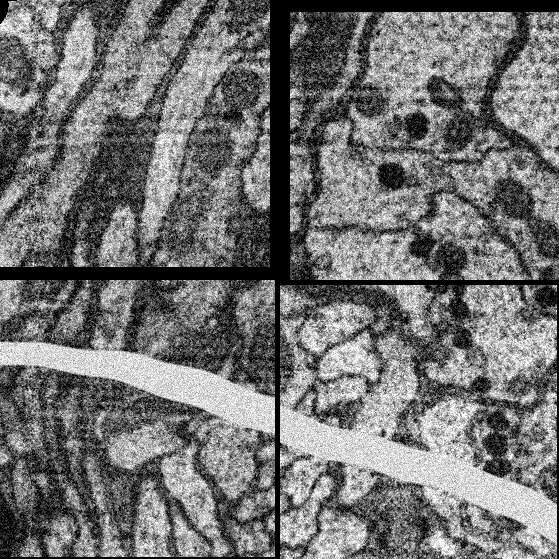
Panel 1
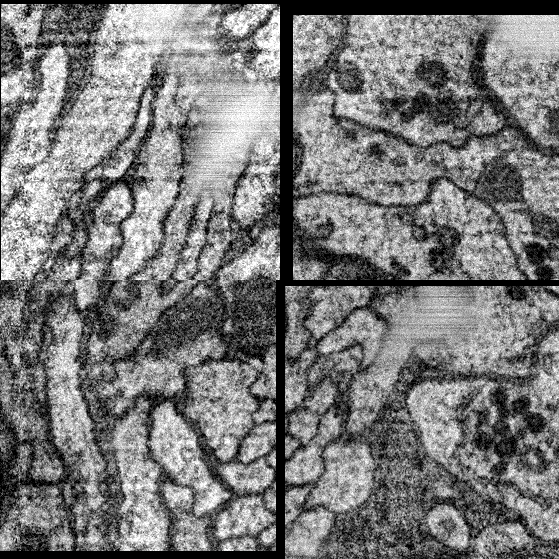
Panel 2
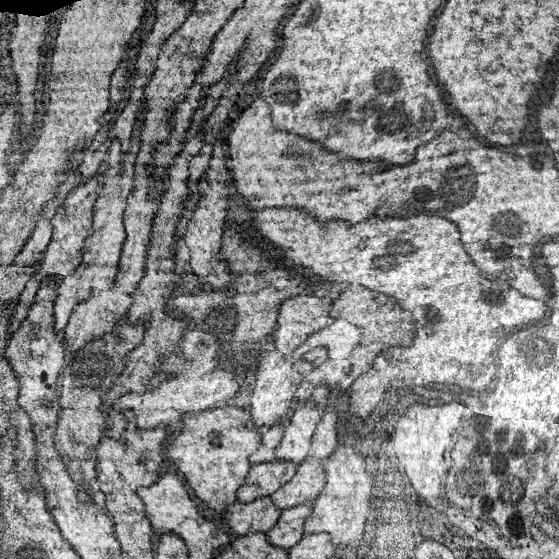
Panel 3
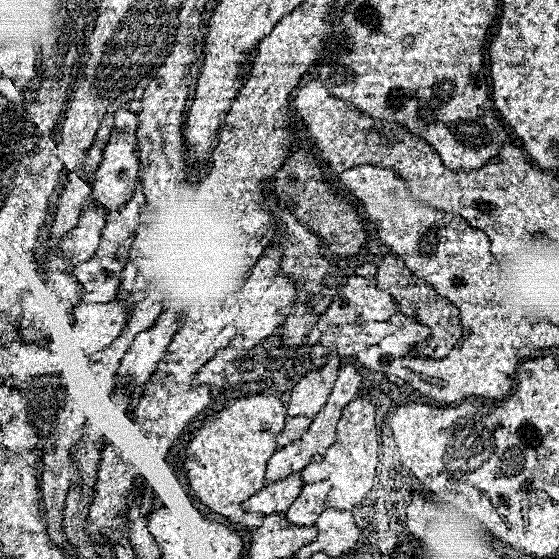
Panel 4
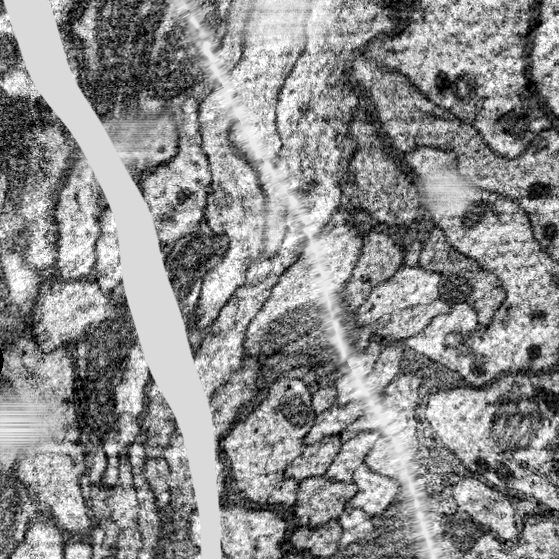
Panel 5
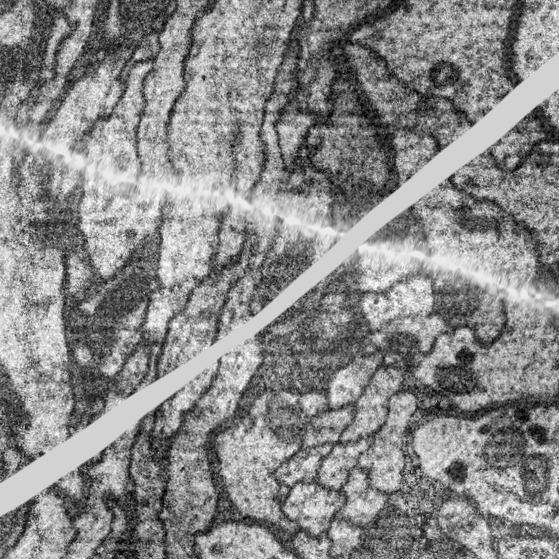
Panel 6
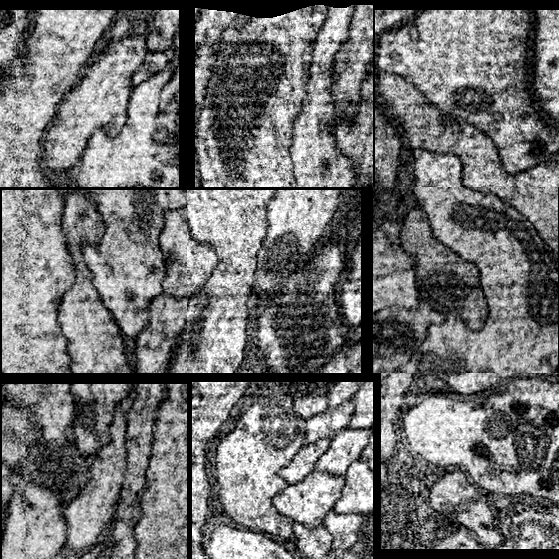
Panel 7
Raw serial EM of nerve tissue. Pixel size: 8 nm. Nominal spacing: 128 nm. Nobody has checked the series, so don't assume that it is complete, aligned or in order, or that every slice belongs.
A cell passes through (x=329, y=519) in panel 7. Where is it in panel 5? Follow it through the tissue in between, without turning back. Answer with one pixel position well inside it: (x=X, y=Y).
(x=357, y=525)

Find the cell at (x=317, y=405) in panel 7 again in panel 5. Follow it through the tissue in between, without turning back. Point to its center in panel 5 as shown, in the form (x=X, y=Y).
(x=324, y=398)

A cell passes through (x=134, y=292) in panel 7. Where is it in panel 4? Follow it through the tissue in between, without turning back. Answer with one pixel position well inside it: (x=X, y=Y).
(x=112, y=189)

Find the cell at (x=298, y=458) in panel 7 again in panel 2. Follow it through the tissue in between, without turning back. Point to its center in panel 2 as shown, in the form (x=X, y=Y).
(x=245, y=479)

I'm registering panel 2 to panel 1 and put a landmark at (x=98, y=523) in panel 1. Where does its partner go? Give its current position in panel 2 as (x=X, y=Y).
(x=88, y=477)

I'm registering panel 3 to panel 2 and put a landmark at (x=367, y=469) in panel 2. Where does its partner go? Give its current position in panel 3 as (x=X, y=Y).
(x=356, y=501)

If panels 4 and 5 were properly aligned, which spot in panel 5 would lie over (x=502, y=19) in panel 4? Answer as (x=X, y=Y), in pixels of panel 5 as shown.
(x=533, y=2)

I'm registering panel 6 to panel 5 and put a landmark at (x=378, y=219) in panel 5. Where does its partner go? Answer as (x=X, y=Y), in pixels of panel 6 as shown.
(x=337, y=205)

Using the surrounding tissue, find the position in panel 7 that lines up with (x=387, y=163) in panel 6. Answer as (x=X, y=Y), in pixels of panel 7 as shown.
(x=396, y=186)

